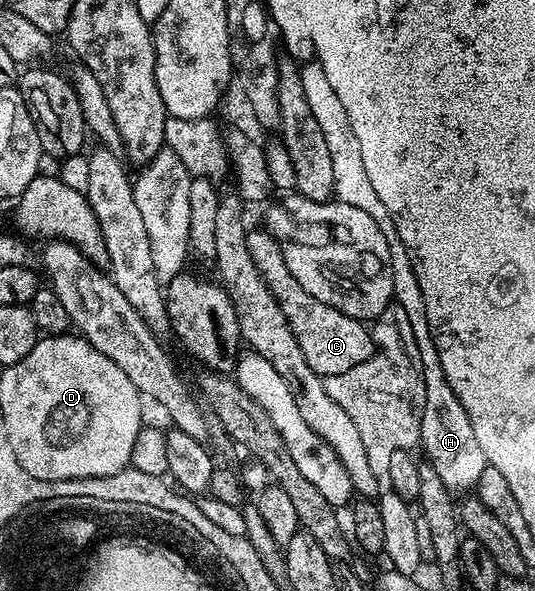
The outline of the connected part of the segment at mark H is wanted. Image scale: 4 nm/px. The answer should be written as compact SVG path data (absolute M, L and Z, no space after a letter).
M306 62L301 65L300 71L304 98L308 106L312 106L312 115L316 117L316 123L320 125L320 130L328 141L328 154L332 154L334 196L337 203L356 206L364 210L364 214L372 214L372 222L380 226L380 234L384 234L384 242L388 242L388 254L392 258L394 300L400 306L404 306L404 314L408 314L408 322L412 322L424 374L426 405L422 415L420 448L426 451L425 459L435 468L436 473L440 474L441 481L450 493L469 493L477 485L480 474L484 474L484 470L488 467L486 455L484 450L480 450L480 442L476 442L472 422L468 422L468 414L464 414L464 406L460 406L460 398L452 394L452 386L448 386L448 378L444 378L444 370L440 366L440 354L434 345L424 310L424 294L420 294L420 282L416 282L414 267L404 250L404 242L400 242L400 234L396 234L396 226L388 206L384 206L376 190L372 190L368 170L364 170L364 157L360 154L360 141L356 139L356 134L352 134L352 122L348 122L348 114L344 114L344 106L340 106L340 98L336 98L336 90L332 90L324 74L324 66L317 62Z

